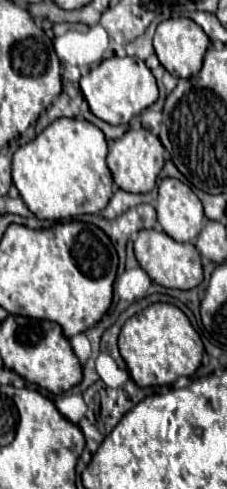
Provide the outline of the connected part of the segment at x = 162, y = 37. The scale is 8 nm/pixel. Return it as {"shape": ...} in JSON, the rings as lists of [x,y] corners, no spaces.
{"shape":[[[190,18],[164,20],[154,34],[154,52],[176,78],[190,78],[200,72],[208,44],[208,36]]]}

